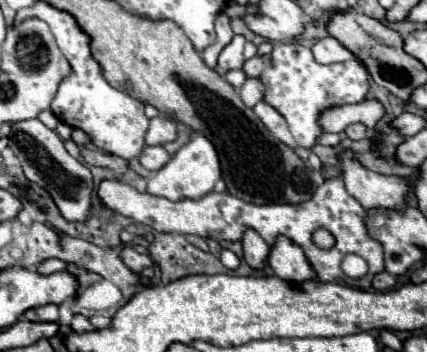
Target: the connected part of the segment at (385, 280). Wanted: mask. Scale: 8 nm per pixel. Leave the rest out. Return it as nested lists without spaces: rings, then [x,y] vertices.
[[[378,272],[378,274],[374,276],[372,286],[374,286],[376,290],[390,290],[390,288],[396,286],[396,278],[390,276],[388,272]]]

